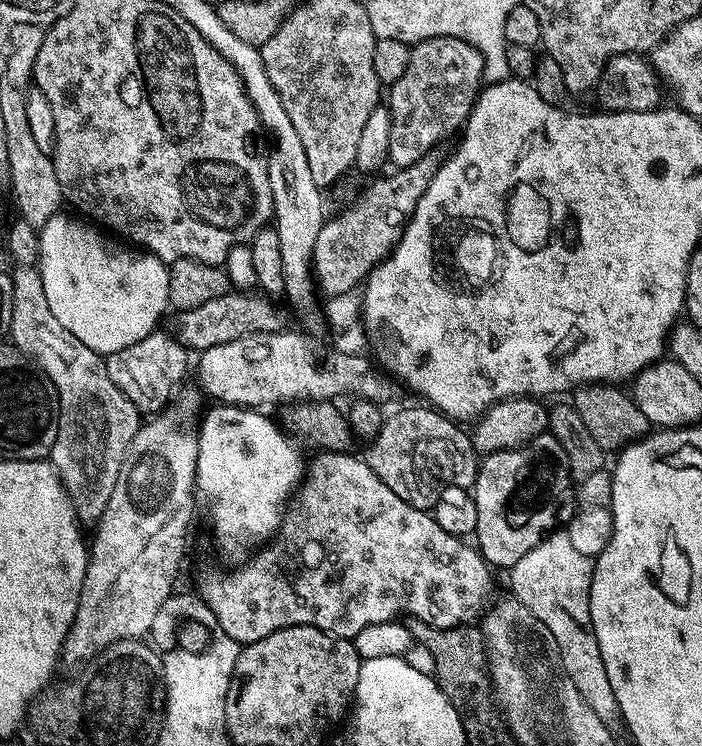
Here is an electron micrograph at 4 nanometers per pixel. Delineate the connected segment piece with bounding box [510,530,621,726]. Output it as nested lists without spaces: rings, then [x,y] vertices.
[[[553,531],[544,537],[542,543],[534,546],[534,550],[522,554],[522,558],[514,562],[514,566],[510,569],[511,595],[520,600],[522,606],[526,606],[526,610],[530,610],[530,614],[534,614],[534,618],[538,618],[538,622],[542,622],[542,626],[550,630],[550,634],[554,634],[562,666],[566,674],[570,674],[570,682],[574,682],[574,687],[577,688],[578,694],[582,694],[586,706],[590,706],[590,710],[594,710],[594,714],[598,714],[598,718],[602,718],[604,724],[616,726],[621,723],[620,707],[614,698],[614,690],[610,690],[610,678],[606,678],[606,666],[602,666],[598,638],[594,638],[594,626],[590,622],[590,582],[593,563],[593,557],[578,554],[578,550],[574,550],[567,531]]]

